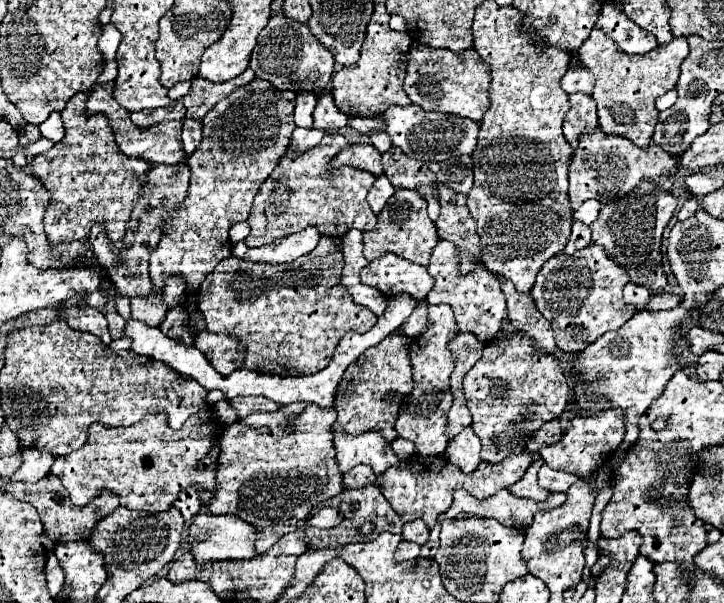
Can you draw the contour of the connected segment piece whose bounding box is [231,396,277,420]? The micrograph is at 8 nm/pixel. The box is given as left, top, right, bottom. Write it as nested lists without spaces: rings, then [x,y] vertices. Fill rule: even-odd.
[[[237,396],[231,402],[233,402],[233,408],[237,410],[239,420],[245,418],[245,414],[255,412],[255,410],[267,410],[267,412],[271,412],[271,410],[277,408],[277,404],[269,402],[269,398],[265,398],[265,396]]]

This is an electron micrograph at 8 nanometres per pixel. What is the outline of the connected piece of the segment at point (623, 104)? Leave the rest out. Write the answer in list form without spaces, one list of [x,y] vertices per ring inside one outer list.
[[[597,30],[591,32],[583,46],[577,50],[577,56],[597,80],[591,96],[597,102],[599,128],[605,134],[623,136],[641,148],[649,146],[659,114],[655,108],[655,100],[667,90],[675,88],[681,72],[681,62],[687,58],[687,54],[689,44],[685,38],[673,38],[665,46],[657,46],[643,56],[635,56],[621,52],[607,34]]]

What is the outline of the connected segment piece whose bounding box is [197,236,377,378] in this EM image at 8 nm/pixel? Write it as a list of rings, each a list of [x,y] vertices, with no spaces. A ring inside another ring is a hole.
[[[321,236],[319,246],[313,252],[293,260],[291,264],[245,262],[237,256],[229,256],[221,260],[217,270],[213,270],[213,274],[209,274],[209,278],[205,278],[205,282],[199,286],[197,306],[205,316],[209,332],[225,332],[245,346],[245,358],[237,362],[237,366],[281,378],[317,374],[329,364],[333,350],[345,332],[355,330],[363,334],[377,322],[377,316],[369,308],[355,304],[351,294],[341,284],[343,266],[345,260],[339,248],[339,240],[331,236]]]

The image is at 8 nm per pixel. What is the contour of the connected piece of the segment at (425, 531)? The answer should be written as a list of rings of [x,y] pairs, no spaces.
[[[413,520],[413,522],[407,522],[403,526],[401,534],[403,534],[405,540],[411,540],[411,542],[417,542],[419,546],[423,546],[427,542],[427,538],[429,538],[429,528],[421,520]]]

